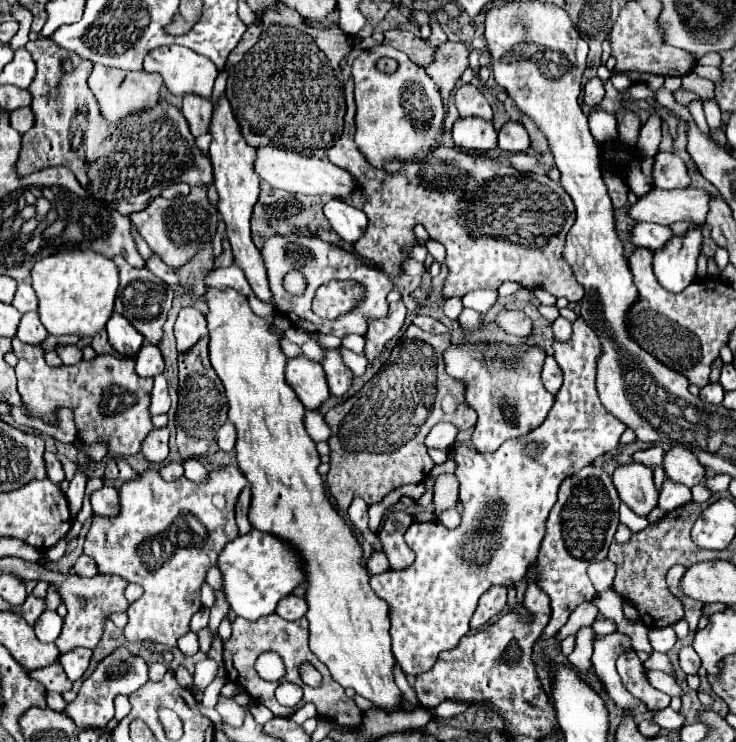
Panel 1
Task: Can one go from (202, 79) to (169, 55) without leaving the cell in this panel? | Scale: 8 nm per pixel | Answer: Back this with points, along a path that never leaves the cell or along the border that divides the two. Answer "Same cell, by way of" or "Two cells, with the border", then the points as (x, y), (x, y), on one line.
Same cell, by way of (187, 69)

